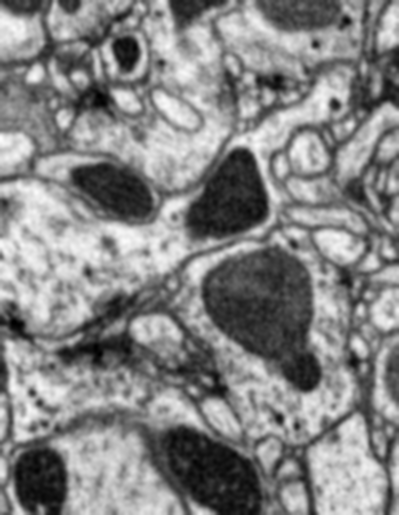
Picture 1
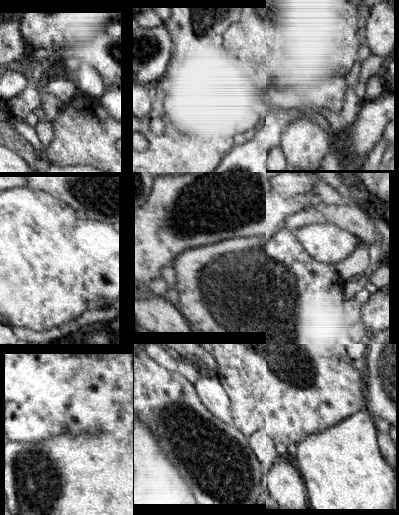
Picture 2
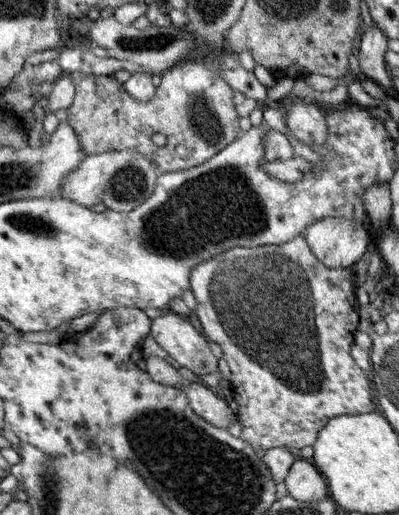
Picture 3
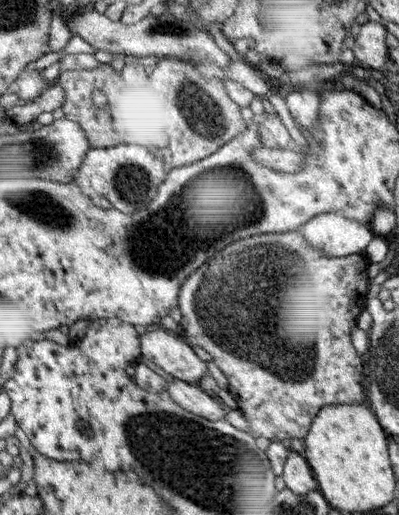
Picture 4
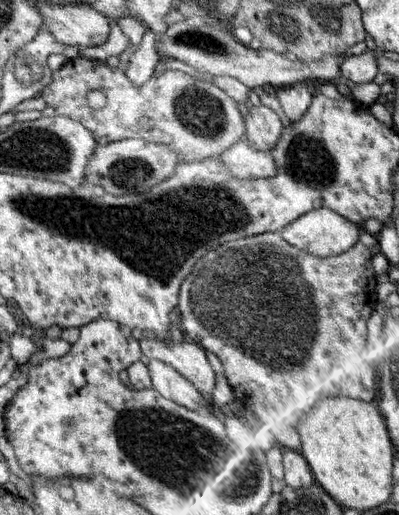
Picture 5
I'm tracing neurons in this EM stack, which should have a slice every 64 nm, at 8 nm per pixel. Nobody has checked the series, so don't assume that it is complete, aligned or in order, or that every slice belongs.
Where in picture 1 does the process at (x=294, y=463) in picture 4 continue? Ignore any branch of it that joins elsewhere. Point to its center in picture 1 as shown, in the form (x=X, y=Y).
(x=296, y=499)

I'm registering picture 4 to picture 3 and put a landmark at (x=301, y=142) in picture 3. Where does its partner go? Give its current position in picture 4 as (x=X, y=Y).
(x=302, y=137)

